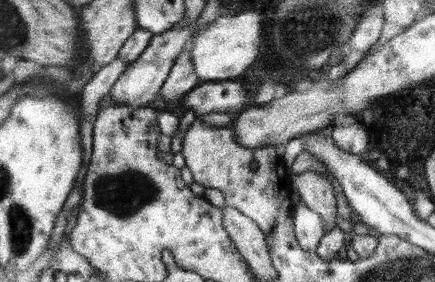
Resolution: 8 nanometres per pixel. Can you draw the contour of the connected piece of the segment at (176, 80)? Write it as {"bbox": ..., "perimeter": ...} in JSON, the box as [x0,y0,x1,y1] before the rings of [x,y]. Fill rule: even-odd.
{"bbox":[161,44,199,102],"perimeter":[[[189,44],[179,53],[175,59],[163,87],[161,87],[162,99],[169,102],[177,102],[181,96],[185,96],[192,88],[199,84],[199,78],[193,70],[191,58],[189,58]]]}

